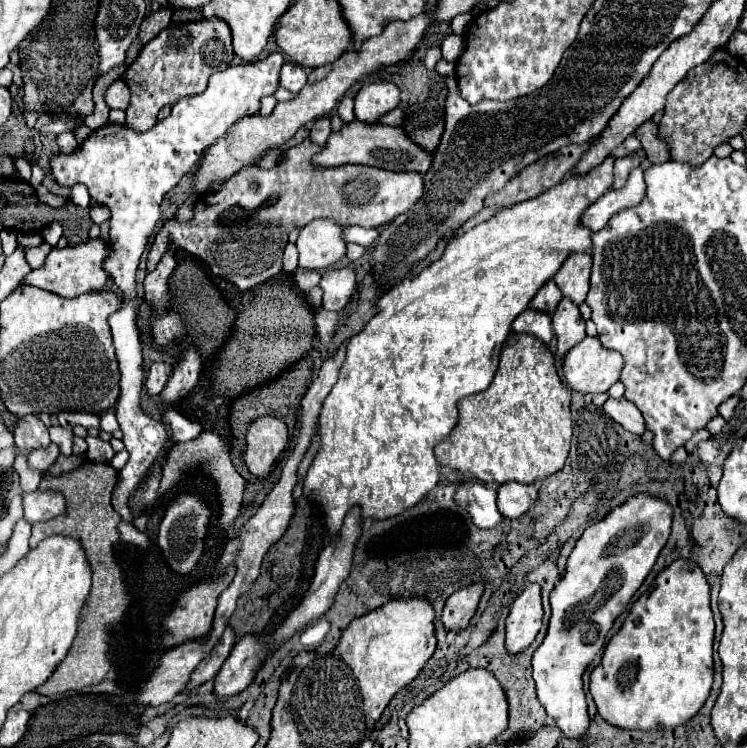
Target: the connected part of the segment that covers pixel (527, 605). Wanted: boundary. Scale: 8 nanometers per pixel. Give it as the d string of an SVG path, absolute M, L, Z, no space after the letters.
M530 583L512 603L510 615L506 617L506 649L510 653L520 653L524 651L538 635L542 625L542 601L540 601L540 585Z

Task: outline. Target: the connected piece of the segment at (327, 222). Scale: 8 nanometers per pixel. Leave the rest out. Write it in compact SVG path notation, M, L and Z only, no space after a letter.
M316 219L310 225L302 227L300 237L296 241L296 247L300 251L300 265L302 269L328 269L336 261L340 261L346 255L346 241L344 241L344 231L336 221L332 219Z

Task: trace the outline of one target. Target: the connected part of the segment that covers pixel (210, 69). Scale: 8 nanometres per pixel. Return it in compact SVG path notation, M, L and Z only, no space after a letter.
M212 17L190 23L172 23L176 35L160 35L146 43L126 73L120 77L130 89L128 127L148 131L156 123L156 115L164 105L174 105L182 97L200 93L214 71L224 71L234 57L232 35L228 23Z

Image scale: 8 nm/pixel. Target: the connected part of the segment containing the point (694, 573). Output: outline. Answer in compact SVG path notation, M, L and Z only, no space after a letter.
M678 559L656 575L656 587L632 605L618 633L608 641L600 665L592 669L590 693L598 713L620 729L672 729L692 719L712 687L714 619L710 611L710 585L702 569L690 559Z

